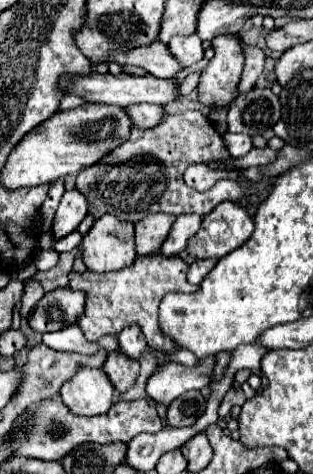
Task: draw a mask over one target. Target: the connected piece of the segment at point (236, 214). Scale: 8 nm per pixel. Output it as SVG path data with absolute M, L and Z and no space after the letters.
M222 201L212 213L208 213L208 215L204 217L200 231L188 241L188 247L186 247L186 249L188 249L190 255L196 257L196 261L194 261L194 263L190 265L190 269L188 269L188 281L190 281L192 285L200 285L200 281L202 281L202 279L210 273L210 269L216 265L216 259L228 255L230 251L234 251L234 249L238 249L242 243L246 243L246 241L250 239L252 231L254 231L254 221L252 221L252 217L248 215L248 211L246 211L242 205L234 203L234 201Z

